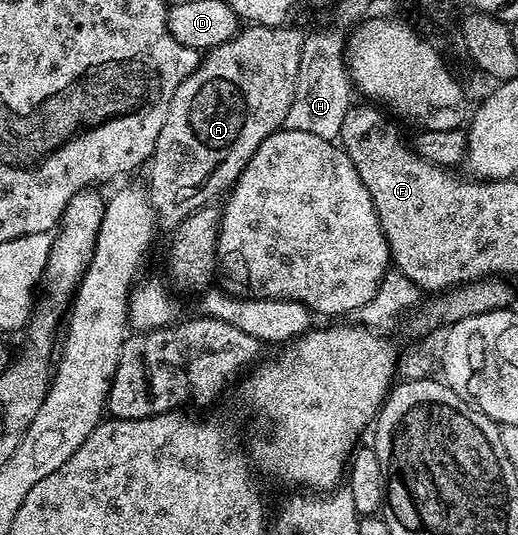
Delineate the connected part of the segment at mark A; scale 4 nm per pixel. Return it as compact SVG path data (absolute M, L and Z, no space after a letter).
M293 24L285 26L247 25L245 28L239 29L238 34L232 36L232 40L212 48L199 61L198 67L192 72L192 76L185 78L180 84L180 88L176 88L176 96L172 96L172 104L168 108L168 120L164 120L164 128L160 128L160 136L154 145L154 152L148 159L148 167L150 166L148 193L159 227L167 226L167 228L173 228L177 226L178 223L186 219L192 212L196 212L201 206L211 205L218 193L221 195L223 192L229 191L230 187L238 181L239 174L248 164L250 157L256 152L256 148L260 148L260 144L268 135L275 134L278 130L283 129L288 116L288 108L292 108L292 100L294 99L294 89L296 88L298 69L300 68L300 56L302 55L303 37L303 31L298 31Z

